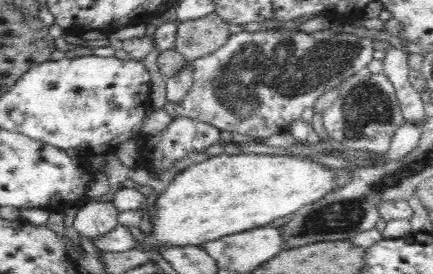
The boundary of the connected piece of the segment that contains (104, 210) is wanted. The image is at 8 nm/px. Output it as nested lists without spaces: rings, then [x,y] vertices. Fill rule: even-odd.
[[[83,202],[78,208],[73,226],[79,234],[86,236],[93,242],[95,238],[113,231],[118,226],[117,214],[119,210],[110,202]]]

